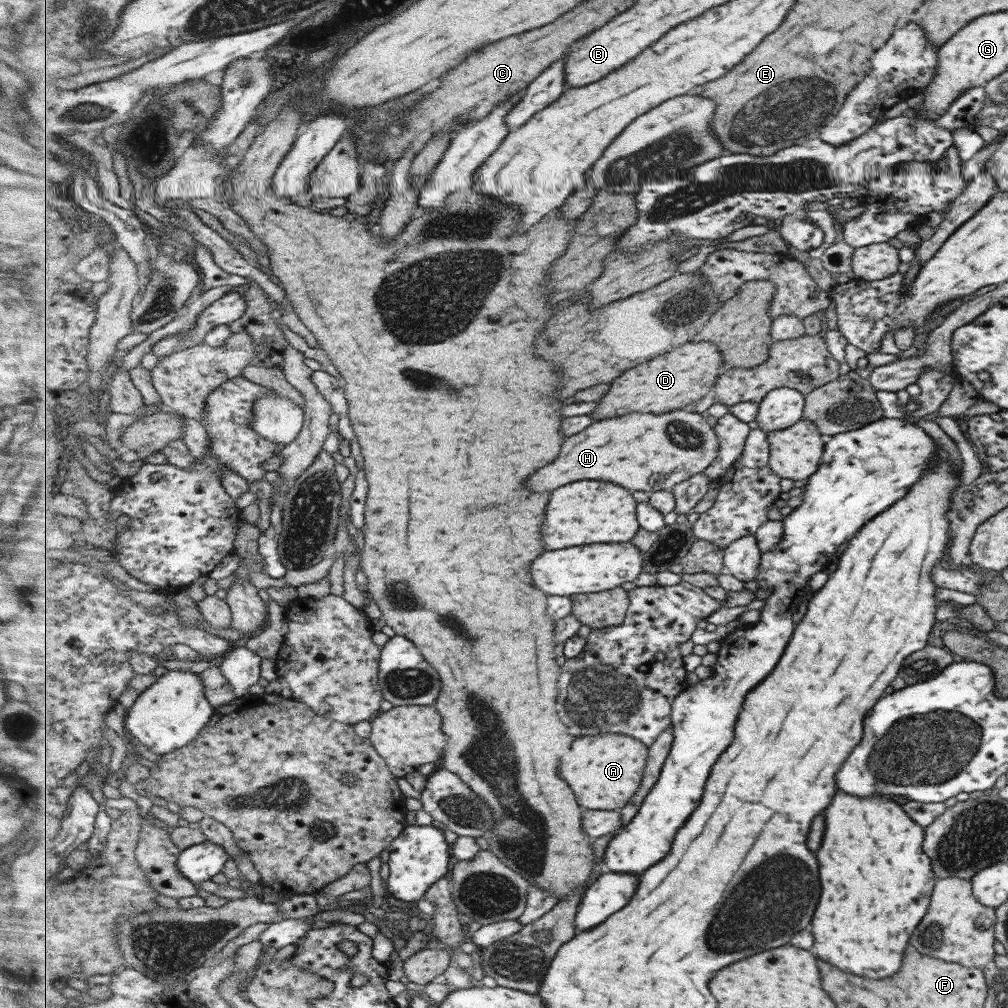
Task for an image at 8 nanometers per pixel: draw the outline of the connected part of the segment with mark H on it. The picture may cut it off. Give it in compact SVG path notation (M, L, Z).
M681 409L663 414L663 416L629 414L623 418L593 424L587 430L583 430L583 434L575 434L575 436L567 438L559 458L555 462L547 464L545 468L541 468L539 472L535 472L527 480L527 490L553 492L565 484L579 482L579 480L607 480L607 482L615 482L623 488L641 490L649 495L659 492L659 490L671 491L676 484L709 468L713 464L713 460L719 456L720 450L721 444L719 444L717 430L707 424L705 416L701 416L701 413Z

